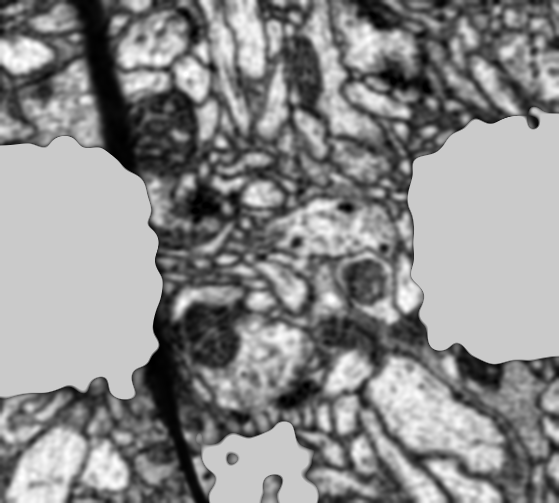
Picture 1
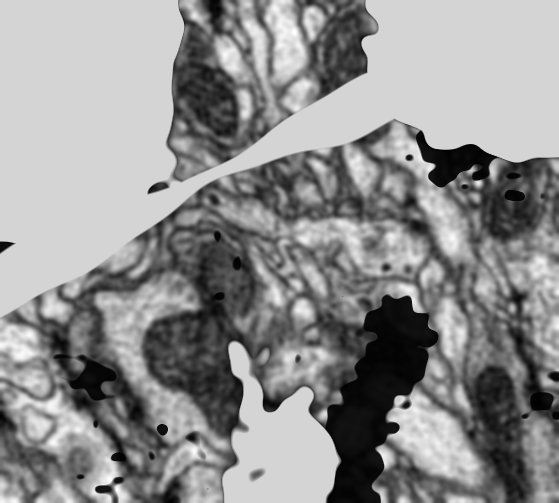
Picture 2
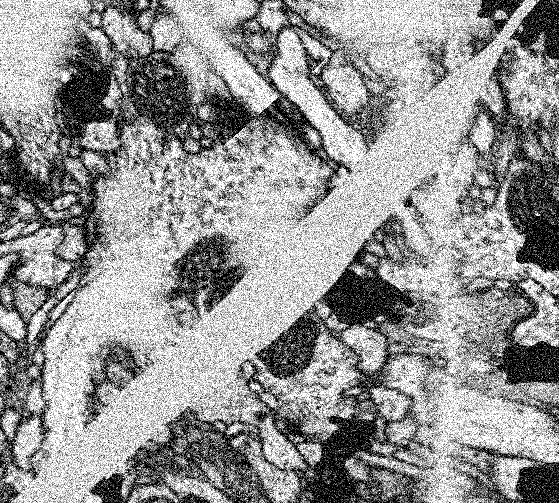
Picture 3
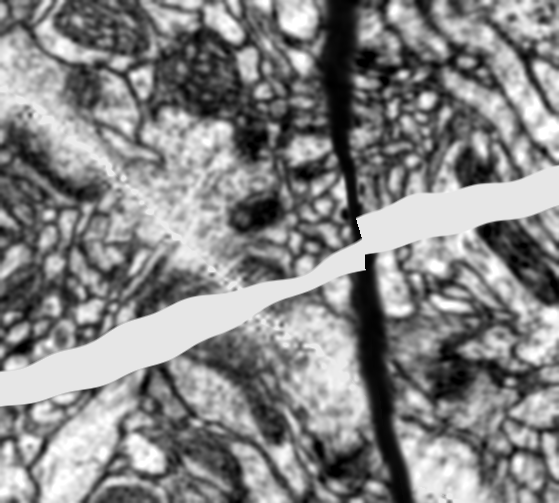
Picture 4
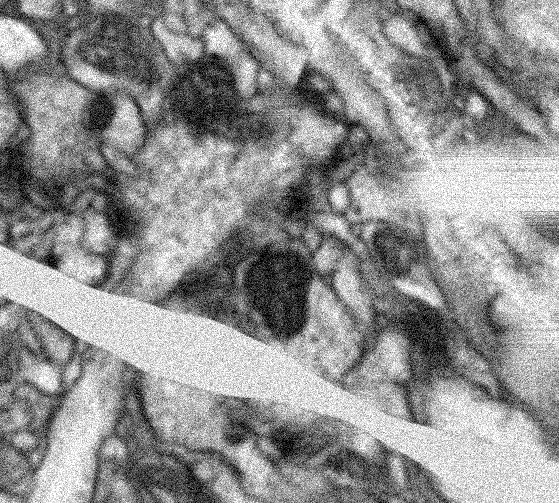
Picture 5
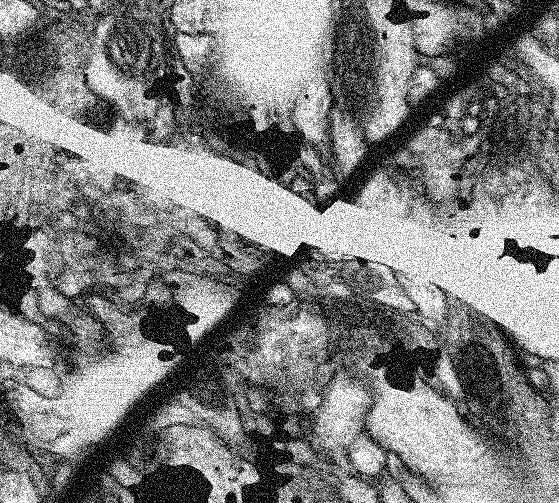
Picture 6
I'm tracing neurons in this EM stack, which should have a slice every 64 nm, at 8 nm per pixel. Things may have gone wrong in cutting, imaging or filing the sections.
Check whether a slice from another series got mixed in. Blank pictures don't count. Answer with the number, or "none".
none

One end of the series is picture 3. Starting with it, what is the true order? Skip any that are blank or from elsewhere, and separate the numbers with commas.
3, 5, 4, 1, 6, 2

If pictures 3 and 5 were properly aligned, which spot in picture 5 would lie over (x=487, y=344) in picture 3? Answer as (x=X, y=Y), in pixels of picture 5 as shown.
(x=467, y=327)

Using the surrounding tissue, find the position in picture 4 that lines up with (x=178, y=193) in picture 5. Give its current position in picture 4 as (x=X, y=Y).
(x=182, y=178)

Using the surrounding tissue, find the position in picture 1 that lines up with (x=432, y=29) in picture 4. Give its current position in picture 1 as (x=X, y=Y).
(x=456, y=70)

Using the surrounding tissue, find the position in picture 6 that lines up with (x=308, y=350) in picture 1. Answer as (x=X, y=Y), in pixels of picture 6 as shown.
(x=333, y=335)

